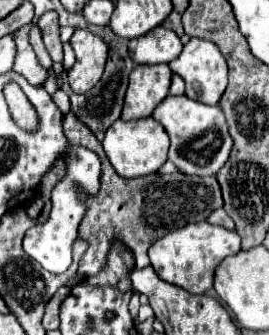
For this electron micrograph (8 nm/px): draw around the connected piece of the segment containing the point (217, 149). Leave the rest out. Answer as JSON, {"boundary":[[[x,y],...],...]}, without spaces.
{"boundary":[[[168,95],[152,113],[152,117],[156,121],[160,121],[166,129],[166,133],[170,135],[170,151],[168,151],[168,159],[186,175],[216,175],[220,171],[220,167],[226,163],[226,159],[230,157],[232,151],[232,137],[228,133],[228,125],[226,119],[222,115],[222,109],[218,105],[204,105],[198,103],[186,95]]]}

